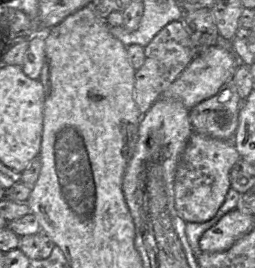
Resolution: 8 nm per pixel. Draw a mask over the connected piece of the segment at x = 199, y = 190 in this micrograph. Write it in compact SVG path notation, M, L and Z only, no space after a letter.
M193 132L178 163L174 182L175 205L186 222L205 222L216 215L231 187L230 171L239 159L232 140Z

